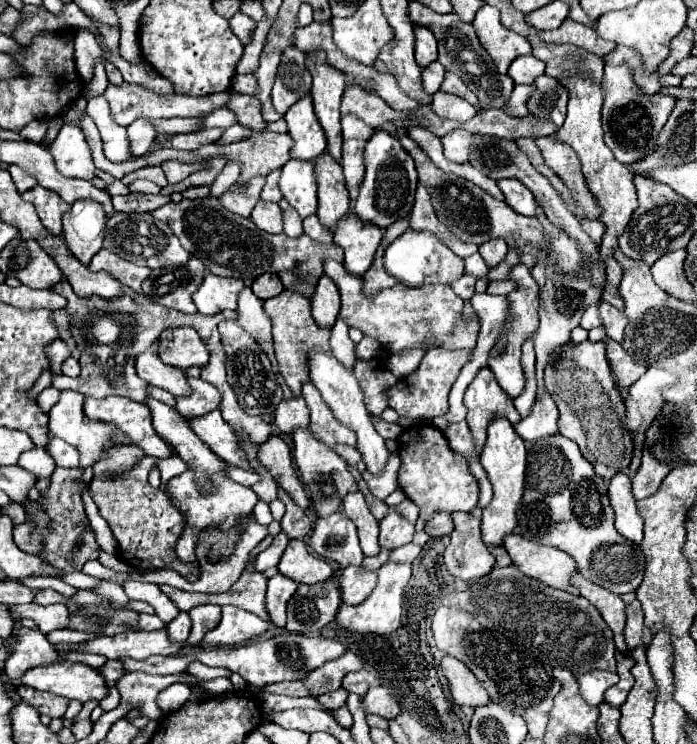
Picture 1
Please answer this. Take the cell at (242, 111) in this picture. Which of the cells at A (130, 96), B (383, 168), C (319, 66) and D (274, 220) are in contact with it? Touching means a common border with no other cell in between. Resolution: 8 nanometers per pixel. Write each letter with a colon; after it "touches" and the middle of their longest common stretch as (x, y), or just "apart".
A: touches (230, 100)
B: apart
C: apart
D: apart

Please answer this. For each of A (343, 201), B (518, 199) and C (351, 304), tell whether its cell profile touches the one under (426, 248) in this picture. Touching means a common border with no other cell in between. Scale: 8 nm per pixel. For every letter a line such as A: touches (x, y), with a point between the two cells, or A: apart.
A: apart
B: apart
C: touches (423, 285)

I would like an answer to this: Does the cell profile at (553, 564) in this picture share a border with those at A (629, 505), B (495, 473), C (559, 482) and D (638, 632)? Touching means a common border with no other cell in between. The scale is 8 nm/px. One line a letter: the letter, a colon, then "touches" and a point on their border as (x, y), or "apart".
A: apart
B: touches (505, 535)
C: touches (550, 545)
D: apart

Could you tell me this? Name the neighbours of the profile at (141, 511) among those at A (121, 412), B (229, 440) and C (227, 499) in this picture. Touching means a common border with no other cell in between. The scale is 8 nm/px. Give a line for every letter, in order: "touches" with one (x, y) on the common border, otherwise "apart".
A: touches (150, 455)
B: apart
C: touches (182, 530)

